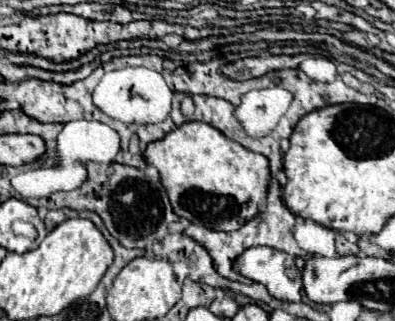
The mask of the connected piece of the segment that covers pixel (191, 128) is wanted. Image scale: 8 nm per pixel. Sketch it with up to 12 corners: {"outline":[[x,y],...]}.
{"outline":[[205,122],[151,142],[175,214],[245,224],[267,158]]}

